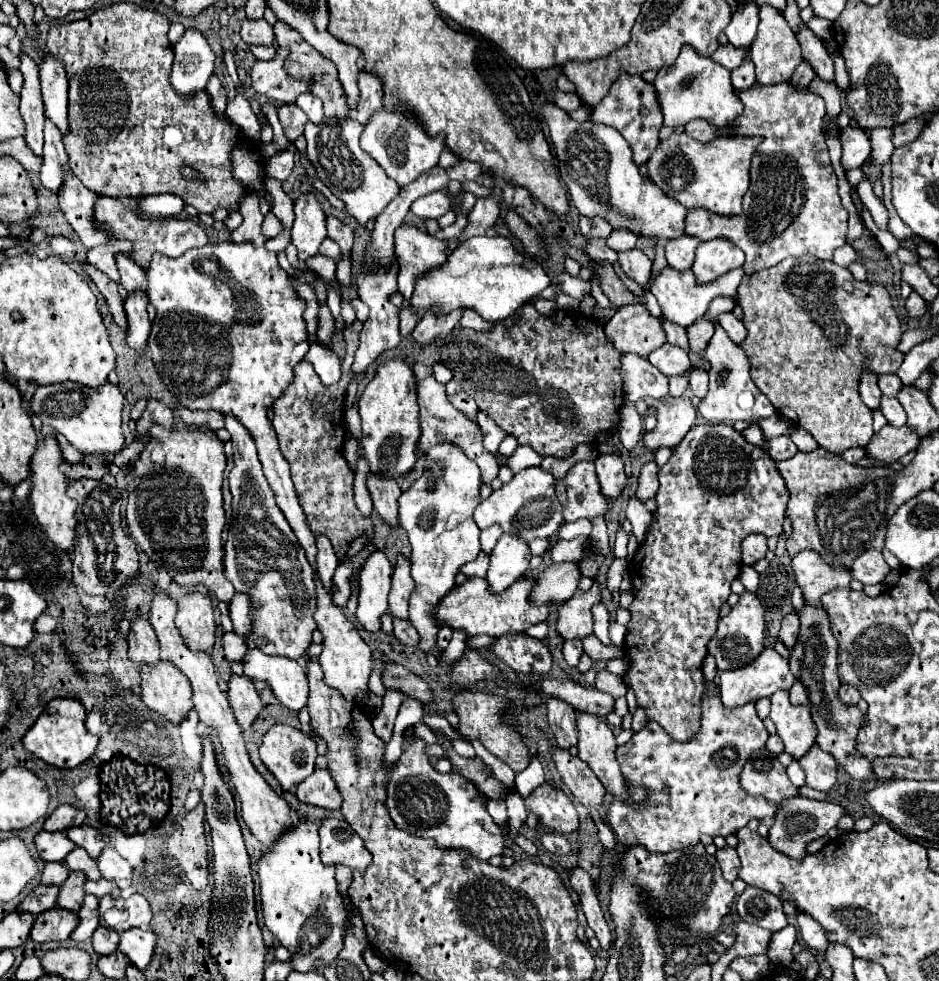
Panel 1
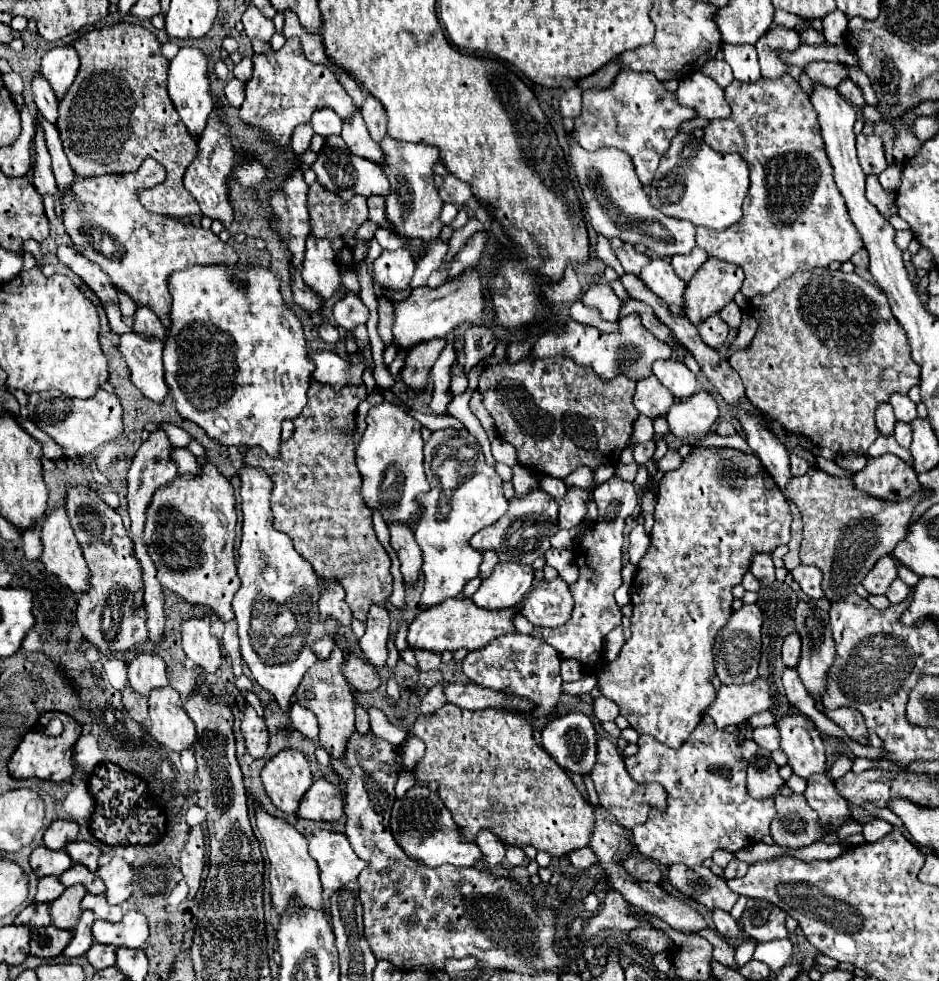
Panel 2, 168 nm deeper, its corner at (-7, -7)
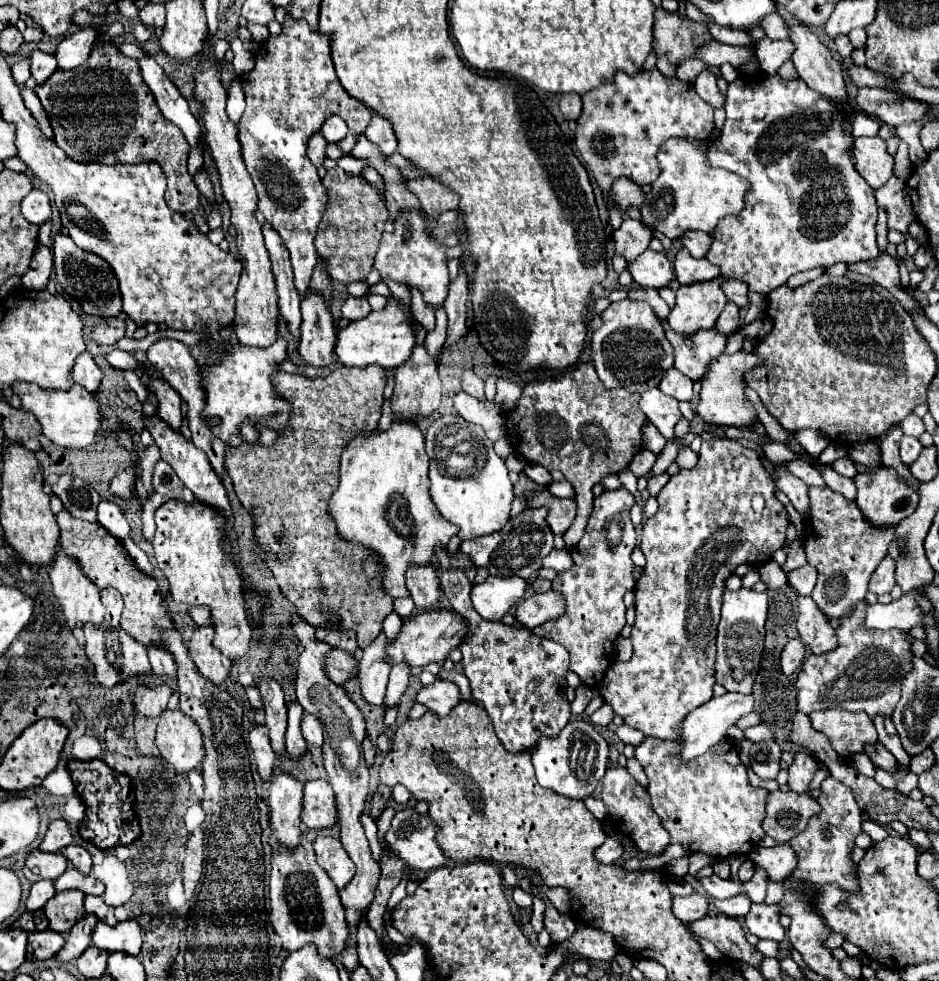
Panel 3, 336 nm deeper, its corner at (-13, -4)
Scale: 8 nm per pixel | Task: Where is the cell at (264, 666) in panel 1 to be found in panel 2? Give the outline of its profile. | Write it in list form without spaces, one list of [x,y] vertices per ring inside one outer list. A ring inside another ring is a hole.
[[[293,704],[289,710],[289,718],[291,718],[291,724],[297,732],[301,732],[309,740],[317,740],[319,728],[317,728],[317,718],[311,710],[307,710],[299,704]]]

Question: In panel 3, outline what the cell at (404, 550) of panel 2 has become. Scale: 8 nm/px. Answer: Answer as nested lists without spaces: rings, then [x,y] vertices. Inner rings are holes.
[[[411,563],[407,569],[407,589],[419,609],[431,609],[439,601],[437,571],[431,565]]]

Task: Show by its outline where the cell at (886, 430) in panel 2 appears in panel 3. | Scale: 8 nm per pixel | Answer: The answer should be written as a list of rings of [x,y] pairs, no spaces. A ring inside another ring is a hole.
[[[893,425],[887,431],[887,435],[881,437],[881,465],[887,465],[887,467],[897,469],[897,473],[903,479],[911,481],[913,487],[919,487],[921,483],[913,481],[909,467],[905,463],[901,463],[901,459],[899,459],[899,441],[901,441],[901,437],[903,437],[903,433],[901,433],[901,427],[899,425]]]

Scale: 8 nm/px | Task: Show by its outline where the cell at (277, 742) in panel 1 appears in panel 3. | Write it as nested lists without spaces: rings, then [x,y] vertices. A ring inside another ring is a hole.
[[[287,773],[273,777],[269,787],[271,821],[275,827],[275,841],[285,847],[299,845],[301,811],[303,811],[303,783]]]

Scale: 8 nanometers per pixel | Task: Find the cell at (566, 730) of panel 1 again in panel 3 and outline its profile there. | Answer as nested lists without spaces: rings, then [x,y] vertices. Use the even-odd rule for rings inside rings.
[[[575,719],[557,737],[543,735],[533,753],[533,767],[537,771],[537,781],[541,787],[559,791],[559,795],[571,799],[589,797],[601,783],[605,767],[609,763],[609,743],[593,727],[591,721]]]

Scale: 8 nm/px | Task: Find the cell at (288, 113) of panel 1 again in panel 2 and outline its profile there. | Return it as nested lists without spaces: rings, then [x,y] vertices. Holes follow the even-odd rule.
[[[303,124],[303,126],[295,128],[293,138],[291,138],[291,148],[293,148],[293,152],[295,152],[297,156],[303,156],[303,152],[309,150],[311,138],[313,138],[313,128],[311,128],[311,124]]]

